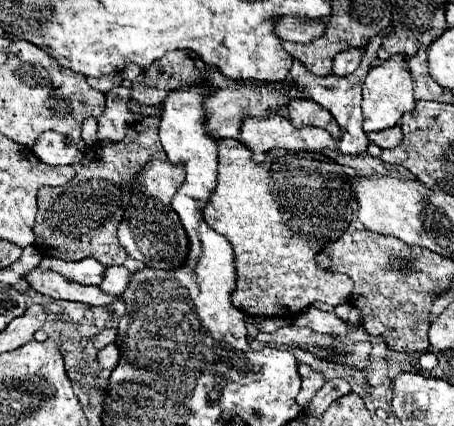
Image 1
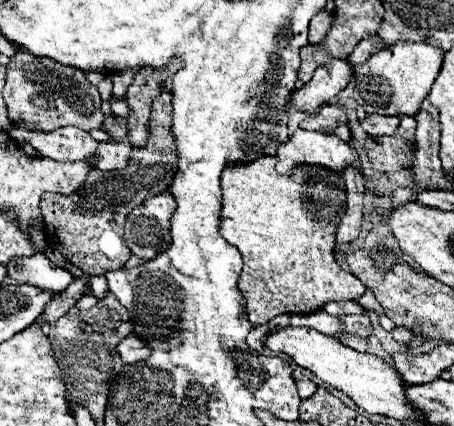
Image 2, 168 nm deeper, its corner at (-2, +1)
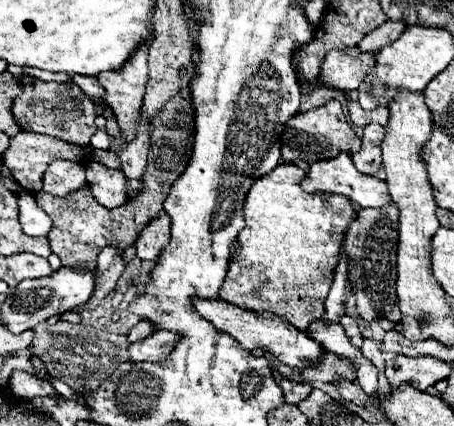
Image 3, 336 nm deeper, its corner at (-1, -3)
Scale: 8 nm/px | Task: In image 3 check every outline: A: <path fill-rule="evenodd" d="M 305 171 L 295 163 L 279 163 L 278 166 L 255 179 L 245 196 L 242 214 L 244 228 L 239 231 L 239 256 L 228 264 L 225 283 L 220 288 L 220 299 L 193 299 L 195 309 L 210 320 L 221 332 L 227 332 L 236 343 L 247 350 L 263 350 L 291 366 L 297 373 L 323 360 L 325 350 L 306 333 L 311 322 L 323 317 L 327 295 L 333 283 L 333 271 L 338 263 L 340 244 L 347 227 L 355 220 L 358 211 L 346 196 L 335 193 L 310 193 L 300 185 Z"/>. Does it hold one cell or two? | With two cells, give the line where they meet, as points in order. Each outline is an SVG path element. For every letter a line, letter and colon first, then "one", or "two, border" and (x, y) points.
A: two, border (220, 299), (255, 311), (269, 311), (286, 319), (298, 329), (305, 331)

